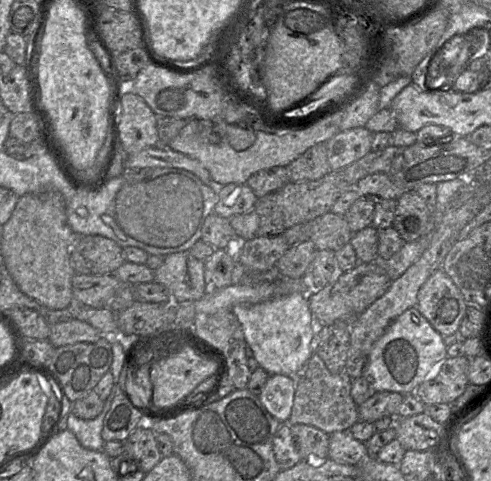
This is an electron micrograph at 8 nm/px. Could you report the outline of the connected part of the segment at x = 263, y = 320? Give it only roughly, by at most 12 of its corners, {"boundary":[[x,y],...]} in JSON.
{"boundary":[[307,293],[232,313],[261,368],[299,377],[314,354]]}

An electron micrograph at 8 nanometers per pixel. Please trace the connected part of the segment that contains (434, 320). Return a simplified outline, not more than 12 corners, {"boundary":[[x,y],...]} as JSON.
{"boundary":[[436,270],[416,308],[444,337],[458,333],[467,305]]}

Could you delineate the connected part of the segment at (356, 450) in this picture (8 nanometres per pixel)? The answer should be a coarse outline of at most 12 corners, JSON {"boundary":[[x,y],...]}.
{"boundary":[[350,430],[329,435],[329,459],[360,465],[366,445]]}

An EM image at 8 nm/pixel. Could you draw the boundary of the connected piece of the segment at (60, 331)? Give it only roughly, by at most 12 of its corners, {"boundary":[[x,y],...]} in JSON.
{"boundary":[[85,321],[50,326],[54,348],[96,342],[101,333]]}

